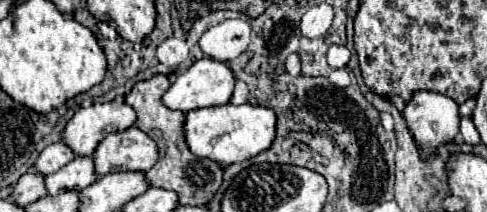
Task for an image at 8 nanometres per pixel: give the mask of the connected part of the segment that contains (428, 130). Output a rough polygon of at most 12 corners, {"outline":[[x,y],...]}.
{"outline":[[414,92],[404,118],[422,156],[458,134],[458,104]]}

